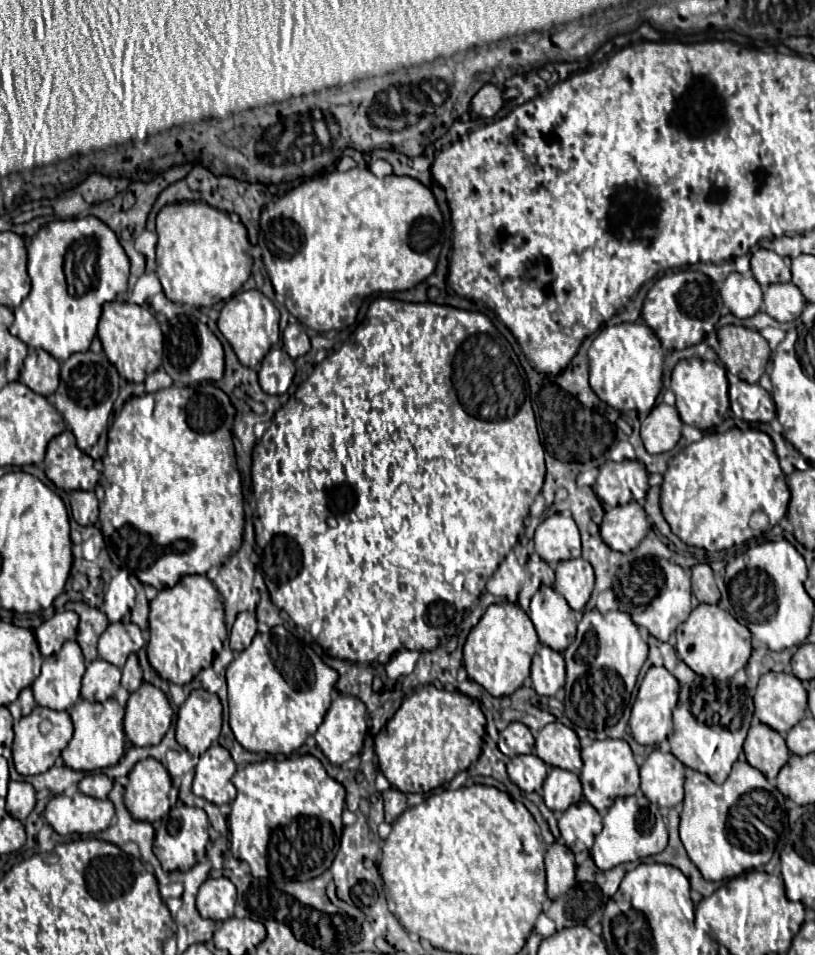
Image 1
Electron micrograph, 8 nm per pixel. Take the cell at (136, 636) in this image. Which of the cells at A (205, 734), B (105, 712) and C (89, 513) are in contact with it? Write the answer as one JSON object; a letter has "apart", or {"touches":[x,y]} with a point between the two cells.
{"A":"apart","B":"apart","C":"apart"}

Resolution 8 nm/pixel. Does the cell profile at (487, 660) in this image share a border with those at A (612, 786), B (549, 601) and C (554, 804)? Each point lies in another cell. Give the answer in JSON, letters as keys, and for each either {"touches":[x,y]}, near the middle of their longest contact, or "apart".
{"A":"apart","B":{"touches":[534,628]},"C":"apart"}

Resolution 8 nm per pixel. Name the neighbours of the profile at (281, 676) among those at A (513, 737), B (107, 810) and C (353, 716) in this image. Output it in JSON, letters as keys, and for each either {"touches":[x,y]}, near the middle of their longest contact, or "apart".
{"A":"apart","B":"apart","C":{"touches":[324,716]}}

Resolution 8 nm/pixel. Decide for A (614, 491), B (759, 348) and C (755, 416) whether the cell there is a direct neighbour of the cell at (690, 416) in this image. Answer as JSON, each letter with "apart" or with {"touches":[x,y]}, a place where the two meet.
{"A":"apart","B":{"touches":[724,367]},"C":{"touches":[727,390]}}

